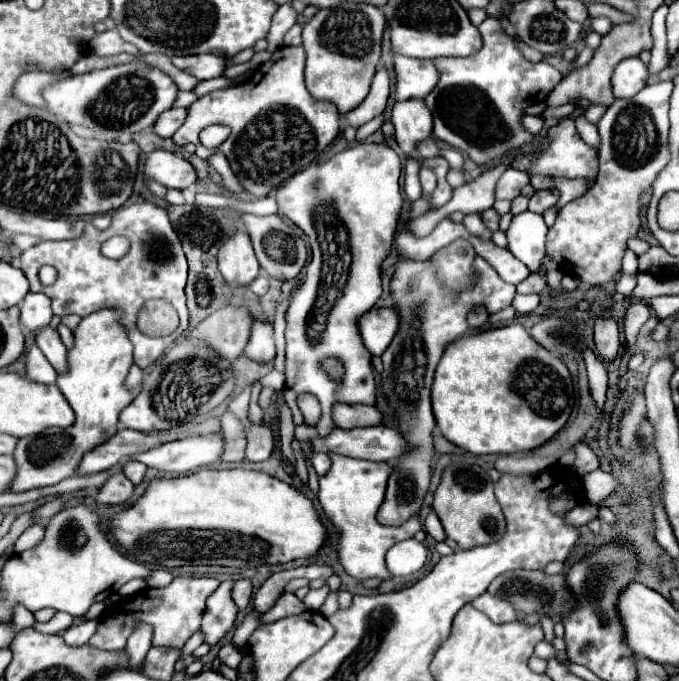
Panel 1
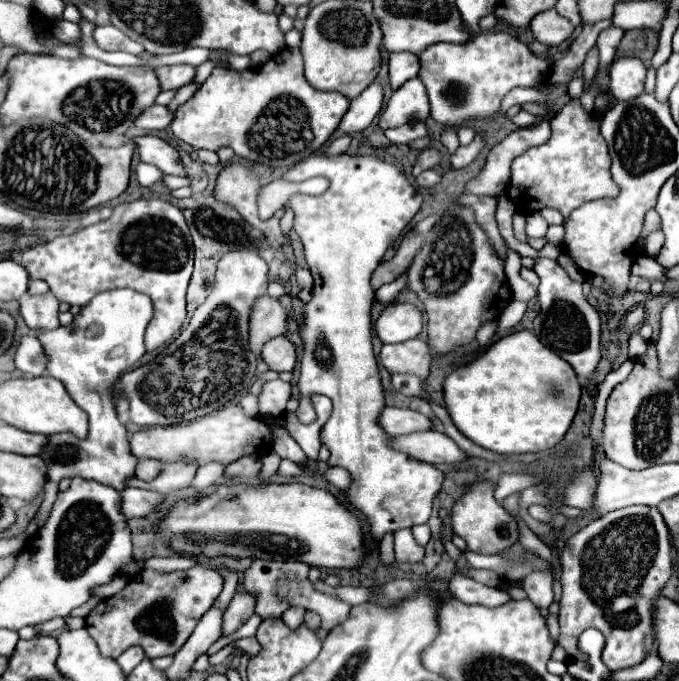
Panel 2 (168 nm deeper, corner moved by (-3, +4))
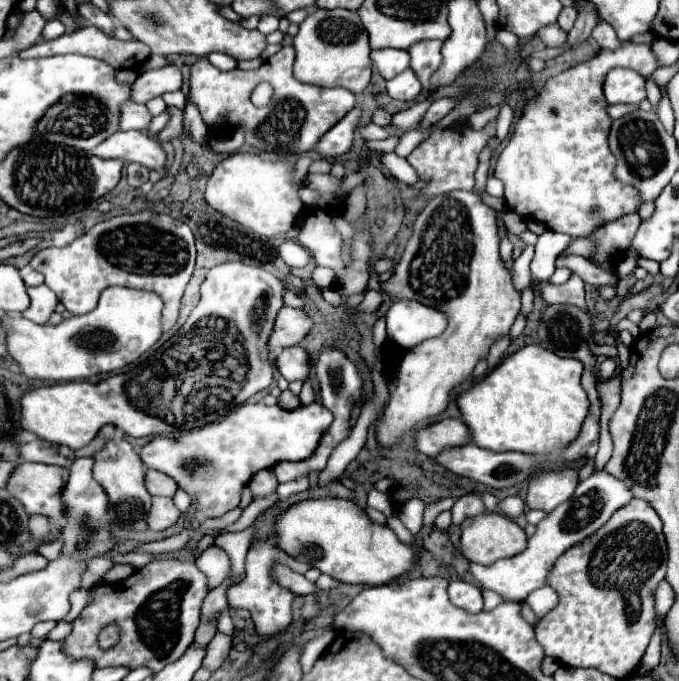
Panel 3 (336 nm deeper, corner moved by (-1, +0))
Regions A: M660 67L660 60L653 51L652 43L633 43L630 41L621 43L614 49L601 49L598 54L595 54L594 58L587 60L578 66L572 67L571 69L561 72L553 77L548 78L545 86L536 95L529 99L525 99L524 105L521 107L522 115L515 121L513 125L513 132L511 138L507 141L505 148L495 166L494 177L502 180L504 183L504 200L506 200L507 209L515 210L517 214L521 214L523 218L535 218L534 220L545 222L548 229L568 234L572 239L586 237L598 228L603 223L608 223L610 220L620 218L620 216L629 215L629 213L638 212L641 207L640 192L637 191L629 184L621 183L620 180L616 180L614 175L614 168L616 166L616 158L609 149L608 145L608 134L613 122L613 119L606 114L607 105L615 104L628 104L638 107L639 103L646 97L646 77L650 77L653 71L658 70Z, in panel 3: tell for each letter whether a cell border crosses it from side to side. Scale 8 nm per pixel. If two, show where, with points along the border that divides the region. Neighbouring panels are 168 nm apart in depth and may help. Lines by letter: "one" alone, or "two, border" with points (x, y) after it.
A: two, border (645, 77), (629, 67), (617, 66), (612, 69), (602, 83), (602, 91), (608, 104)

